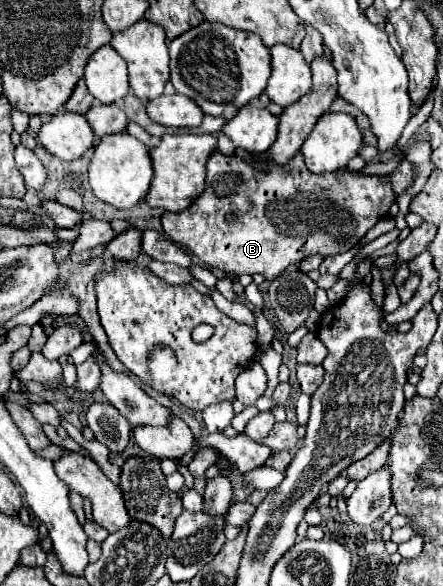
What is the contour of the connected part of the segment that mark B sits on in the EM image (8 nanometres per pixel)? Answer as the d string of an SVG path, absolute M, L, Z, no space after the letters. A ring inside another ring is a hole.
M215 152L207 162L207 182L203 194L189 206L189 210L181 212L163 212L161 226L165 234L201 260L207 268L219 268L231 272L235 276L241 274L263 274L267 280L273 280L283 272L289 264L297 264L311 254L331 256L351 250L369 228L373 228L383 214L389 212L395 202L393 188L389 188L389 176L361 176L351 170L337 170L337 174L309 174L301 152L287 166L275 166L263 154L269 172L261 172L253 168L249 162L239 156L223 156ZM227 214L233 216L229 222Z

